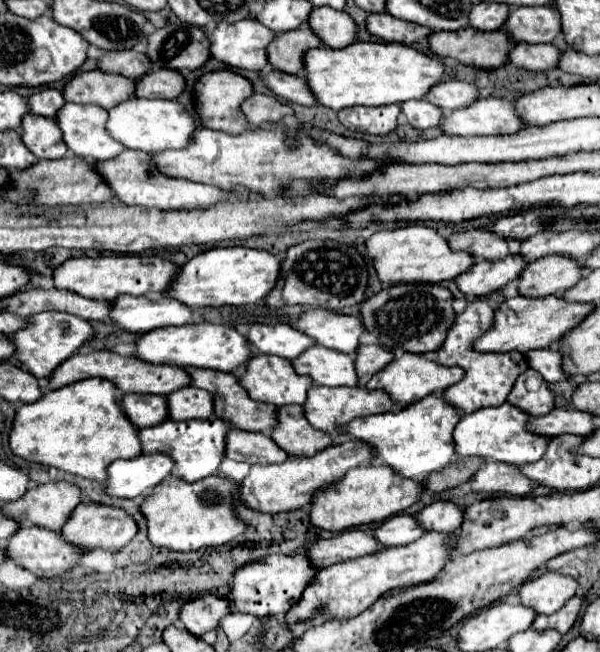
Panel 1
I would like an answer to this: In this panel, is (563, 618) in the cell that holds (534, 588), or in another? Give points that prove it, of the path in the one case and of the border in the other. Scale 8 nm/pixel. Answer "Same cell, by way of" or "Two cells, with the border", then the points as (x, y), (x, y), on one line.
Two cells, with the border (537, 614), (552, 615), (552, 613), (555, 613), (556, 611), (558, 611), (558, 609), (561, 609), (572, 597), (574, 597), (574, 595), (578, 594)

